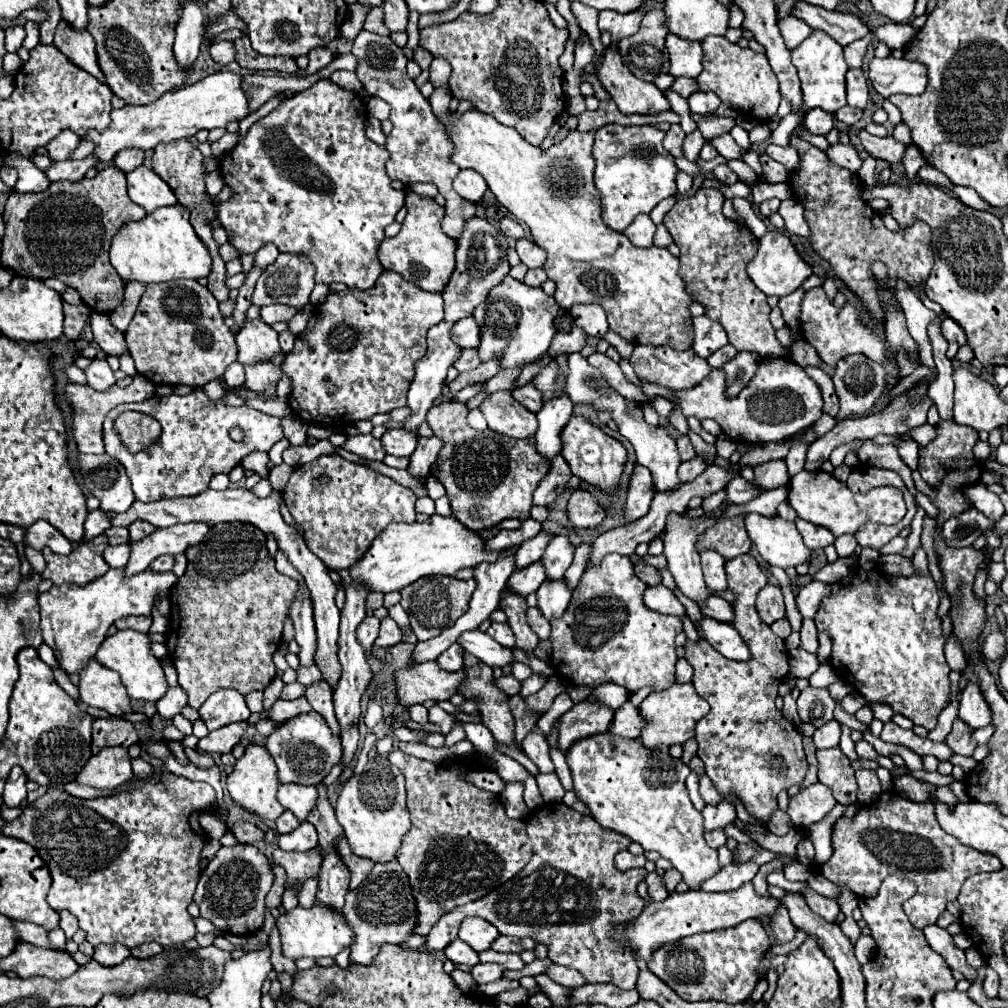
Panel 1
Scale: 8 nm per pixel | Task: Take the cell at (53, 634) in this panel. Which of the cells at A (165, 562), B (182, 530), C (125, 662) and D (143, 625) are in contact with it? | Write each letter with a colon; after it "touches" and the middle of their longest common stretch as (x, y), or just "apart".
A: touches (158, 572)
B: touches (133, 575)
C: touches (99, 645)
D: touches (132, 615)

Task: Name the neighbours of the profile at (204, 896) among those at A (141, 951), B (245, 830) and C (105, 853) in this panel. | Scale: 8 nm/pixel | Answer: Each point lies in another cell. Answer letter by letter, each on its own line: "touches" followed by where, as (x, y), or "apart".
A: apart
B: touches (246, 843)
C: touches (196, 886)

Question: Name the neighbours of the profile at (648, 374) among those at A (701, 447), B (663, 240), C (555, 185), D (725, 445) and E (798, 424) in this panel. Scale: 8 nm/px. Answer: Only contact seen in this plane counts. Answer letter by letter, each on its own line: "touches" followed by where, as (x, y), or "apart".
A: apart
B: apart
C: touches (663, 345)
D: apart
E: touches (695, 385)

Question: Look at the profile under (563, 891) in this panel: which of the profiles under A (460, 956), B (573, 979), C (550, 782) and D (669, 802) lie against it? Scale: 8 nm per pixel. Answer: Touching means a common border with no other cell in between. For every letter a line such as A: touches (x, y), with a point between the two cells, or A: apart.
A: touches (450, 942)
B: touches (575, 970)
C: touches (552, 802)
D: touches (610, 829)

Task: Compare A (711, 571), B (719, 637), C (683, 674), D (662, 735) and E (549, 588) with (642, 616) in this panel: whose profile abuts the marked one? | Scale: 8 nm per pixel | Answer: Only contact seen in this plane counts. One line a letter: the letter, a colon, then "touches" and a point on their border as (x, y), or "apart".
A: apart
B: apart
C: touches (675, 669)
D: touches (666, 688)
E: touches (566, 608)

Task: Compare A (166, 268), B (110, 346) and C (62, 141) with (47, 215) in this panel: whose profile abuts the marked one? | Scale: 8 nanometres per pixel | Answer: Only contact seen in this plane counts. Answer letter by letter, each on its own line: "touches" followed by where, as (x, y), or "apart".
A: touches (110, 244)
B: touches (99, 311)
C: apart

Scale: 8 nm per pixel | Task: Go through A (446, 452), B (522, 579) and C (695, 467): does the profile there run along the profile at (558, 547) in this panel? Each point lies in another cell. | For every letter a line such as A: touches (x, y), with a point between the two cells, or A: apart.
A: apart
B: touches (543, 569)
C: apart

